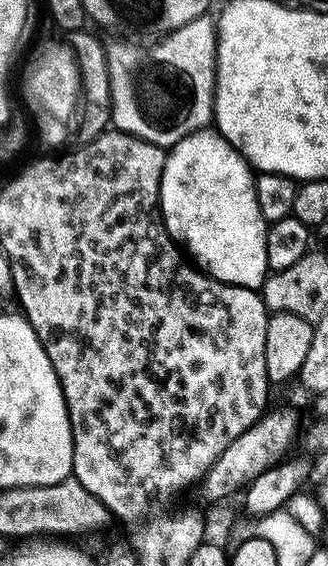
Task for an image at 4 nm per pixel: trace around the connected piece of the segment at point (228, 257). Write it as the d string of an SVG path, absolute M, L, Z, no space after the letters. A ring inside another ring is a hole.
M216 129L197 130L179 140L166 153L161 177L161 216L174 242L184 247L188 253L190 250L210 278L218 278L232 286L245 286L249 290L260 291L264 286L270 273L265 235L267 223L257 199L255 174L243 155L222 134L218 134Z

